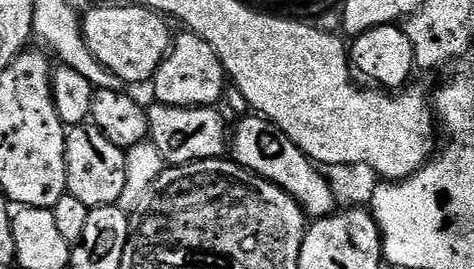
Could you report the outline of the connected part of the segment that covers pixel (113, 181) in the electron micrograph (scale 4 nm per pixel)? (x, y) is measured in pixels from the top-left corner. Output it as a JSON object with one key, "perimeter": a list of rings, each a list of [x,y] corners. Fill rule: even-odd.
{"perimeter":[[[89,123],[73,125],[66,133],[66,190],[84,206],[109,208],[117,205],[124,191],[126,153]]]}

